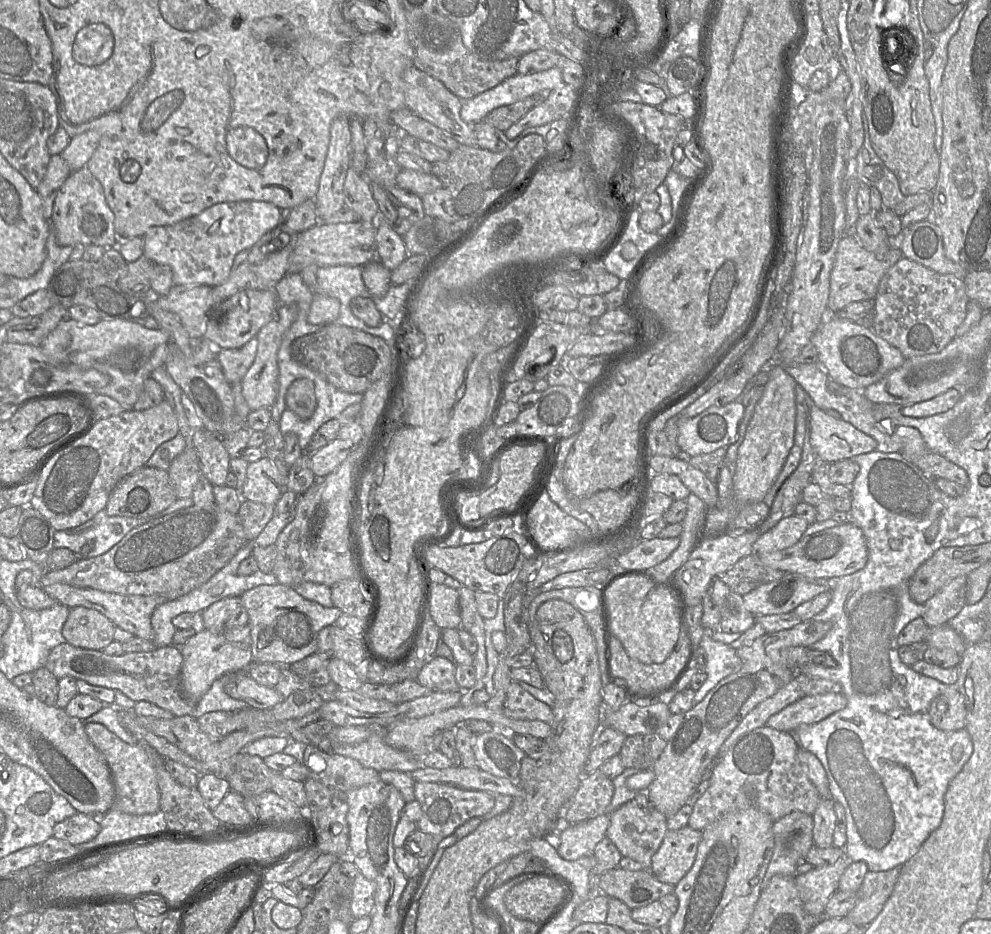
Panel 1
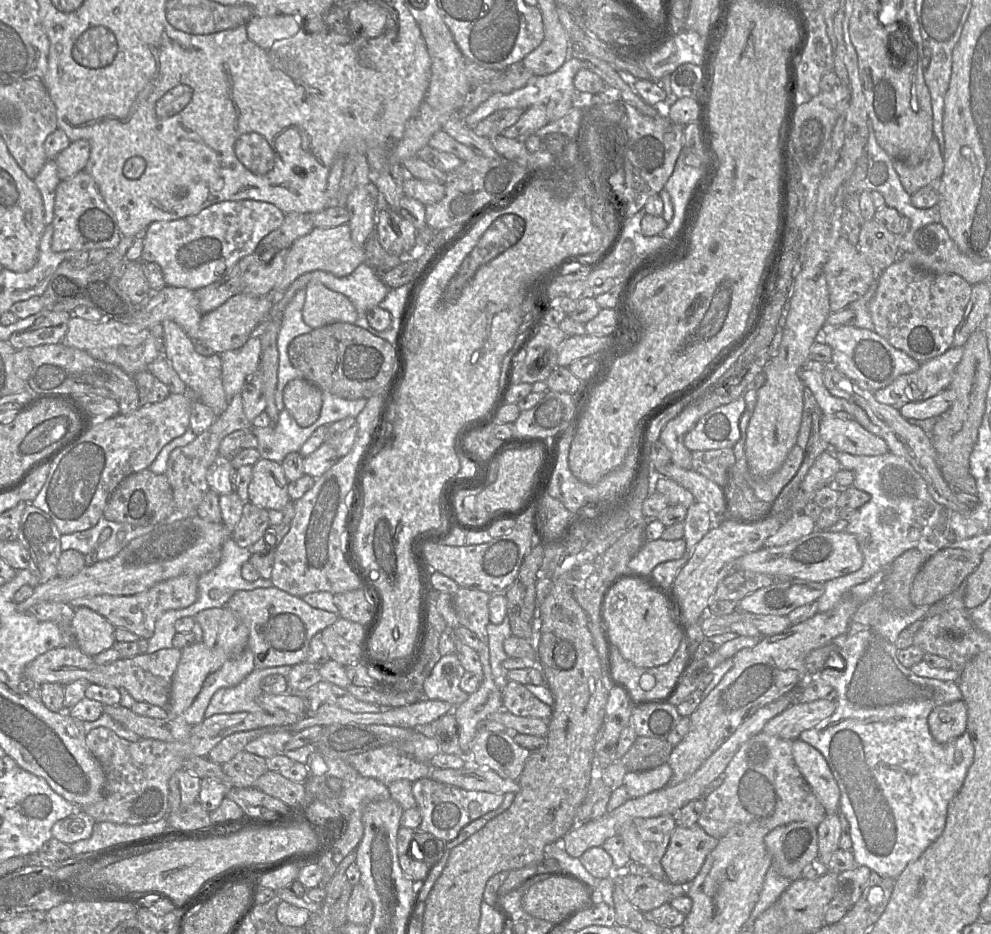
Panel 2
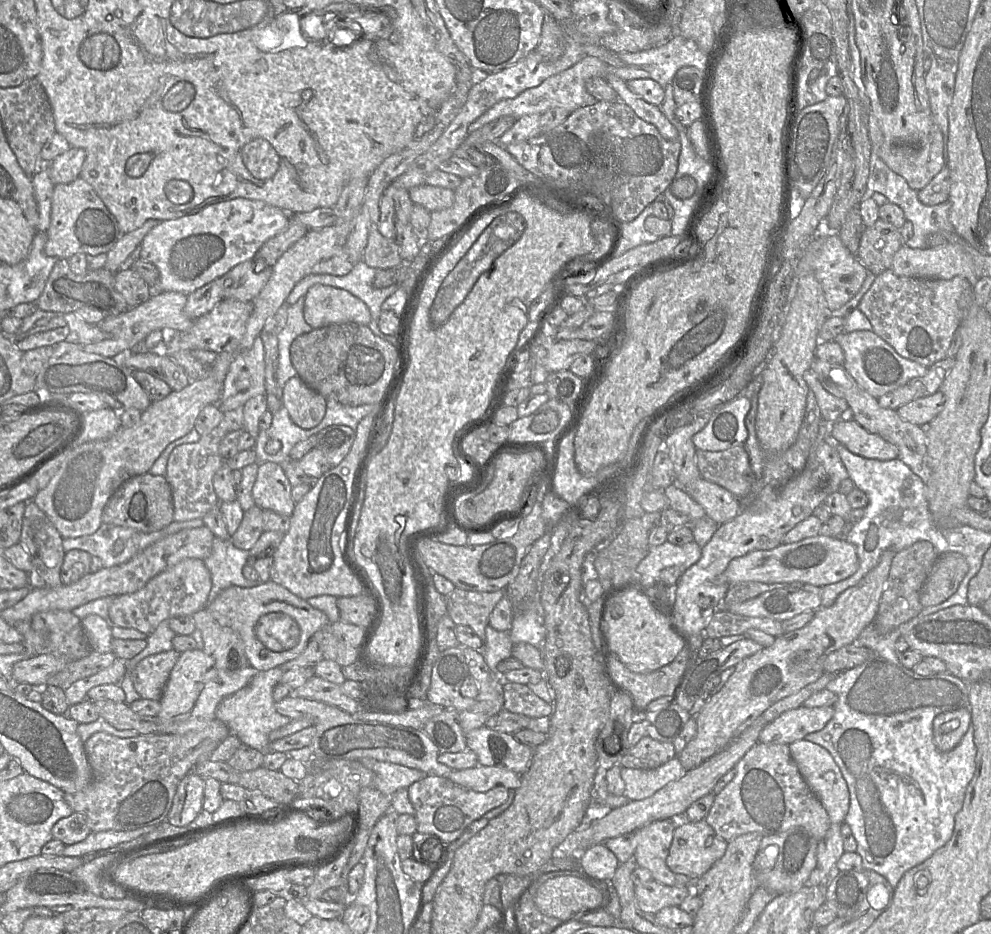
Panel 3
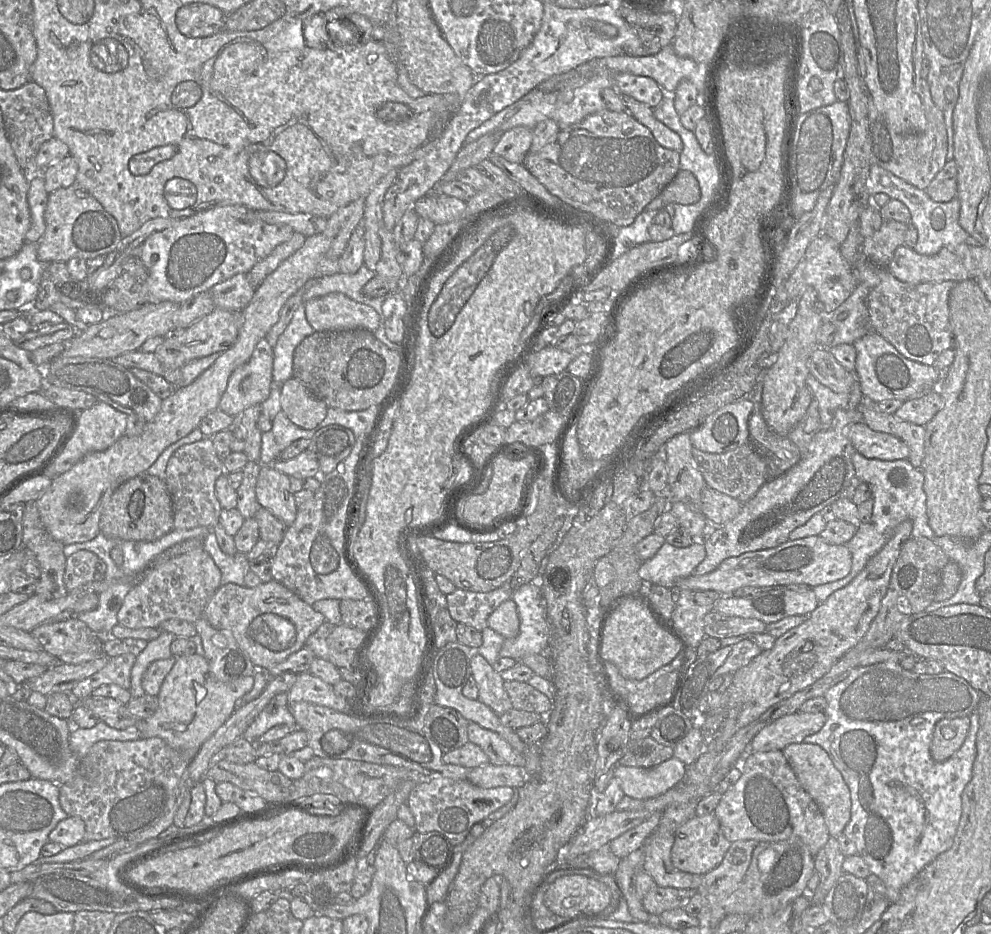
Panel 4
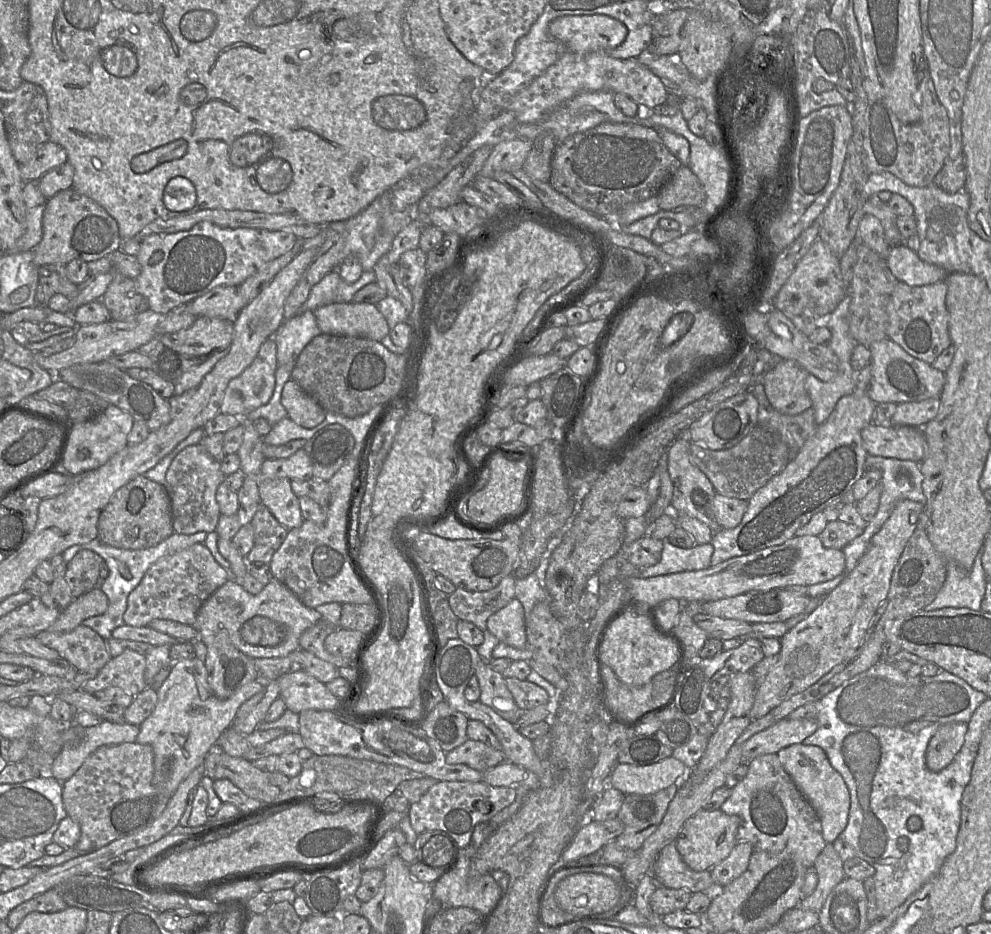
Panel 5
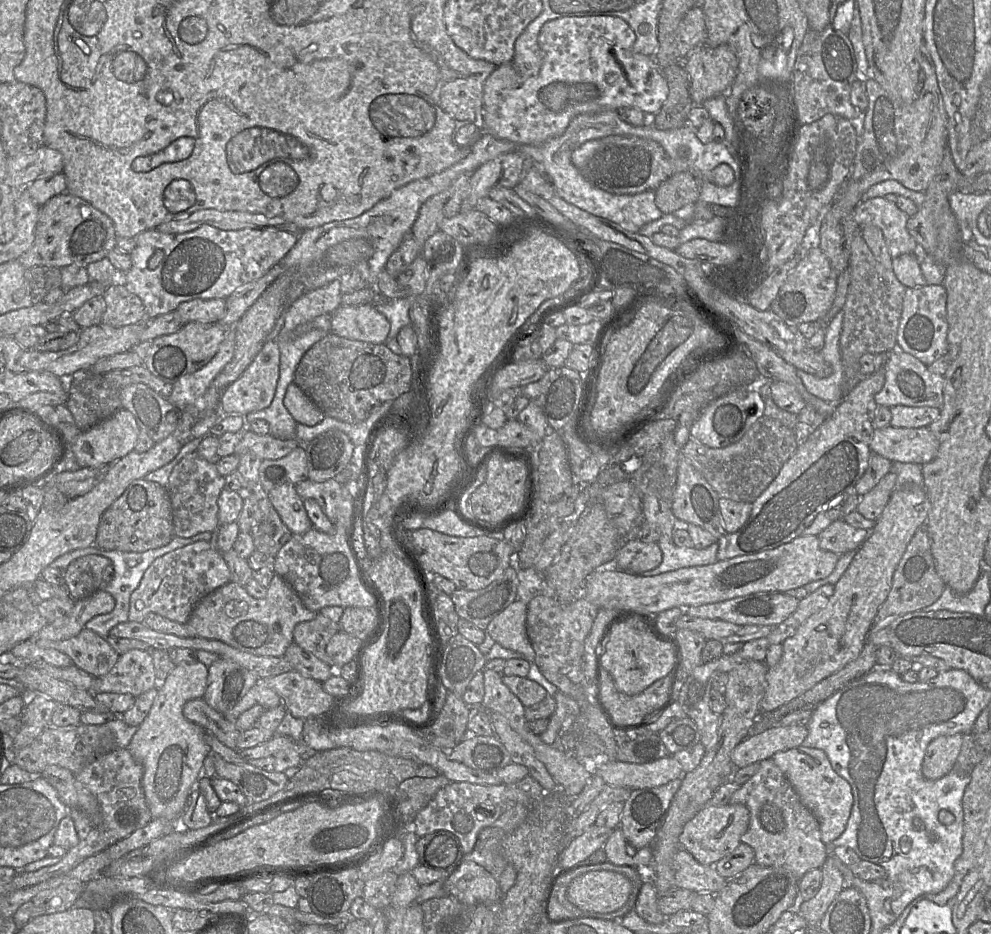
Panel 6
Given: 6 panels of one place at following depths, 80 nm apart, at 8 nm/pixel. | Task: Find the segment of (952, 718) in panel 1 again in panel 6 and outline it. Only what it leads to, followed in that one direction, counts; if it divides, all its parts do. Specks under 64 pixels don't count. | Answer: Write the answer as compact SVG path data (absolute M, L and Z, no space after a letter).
M963 734L940 736L931 741L922 763L922 773L929 780L937 780L952 771L961 750Z

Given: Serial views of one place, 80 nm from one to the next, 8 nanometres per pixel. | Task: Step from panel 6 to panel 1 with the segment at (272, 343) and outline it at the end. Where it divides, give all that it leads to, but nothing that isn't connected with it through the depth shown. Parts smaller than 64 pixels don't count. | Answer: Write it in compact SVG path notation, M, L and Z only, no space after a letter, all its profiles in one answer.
M253 337L241 348L218 349L217 359L222 365L226 380L232 385L242 381L253 364L258 350L258 340Z

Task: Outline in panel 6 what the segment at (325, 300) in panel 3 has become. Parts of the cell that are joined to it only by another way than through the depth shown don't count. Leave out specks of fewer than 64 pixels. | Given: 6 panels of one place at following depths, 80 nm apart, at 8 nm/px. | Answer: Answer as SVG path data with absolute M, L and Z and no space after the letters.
M374 304L339 306L331 314L330 333L350 340L385 343L390 323Z

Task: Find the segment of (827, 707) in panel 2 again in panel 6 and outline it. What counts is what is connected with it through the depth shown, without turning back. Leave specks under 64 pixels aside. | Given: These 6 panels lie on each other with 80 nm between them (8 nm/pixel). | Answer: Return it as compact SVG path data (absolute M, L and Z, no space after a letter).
M774 726L754 736L747 736L731 754L735 769L753 763L773 759L777 752L787 751L802 745L808 736L807 726Z

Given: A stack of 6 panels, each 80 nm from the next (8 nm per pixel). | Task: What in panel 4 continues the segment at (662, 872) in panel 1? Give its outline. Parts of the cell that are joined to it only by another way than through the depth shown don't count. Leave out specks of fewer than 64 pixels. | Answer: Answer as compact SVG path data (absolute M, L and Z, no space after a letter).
M714 813L694 816L675 831L671 861L678 870L705 875L721 864L730 846Z

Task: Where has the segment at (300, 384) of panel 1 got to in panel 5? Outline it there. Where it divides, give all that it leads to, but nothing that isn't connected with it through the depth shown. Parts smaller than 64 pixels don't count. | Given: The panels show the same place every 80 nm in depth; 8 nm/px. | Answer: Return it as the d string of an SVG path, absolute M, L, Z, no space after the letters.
M292 379L282 390L281 403L288 418L299 426L311 429L319 425L326 416L326 411Z

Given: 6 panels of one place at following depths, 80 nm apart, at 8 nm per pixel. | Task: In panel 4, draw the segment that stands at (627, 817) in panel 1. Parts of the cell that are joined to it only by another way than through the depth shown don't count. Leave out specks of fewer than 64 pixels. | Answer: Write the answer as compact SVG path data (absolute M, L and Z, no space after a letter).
M652 834L643 845L644 870L658 886L698 890L703 875L678 870L671 861L673 834Z

